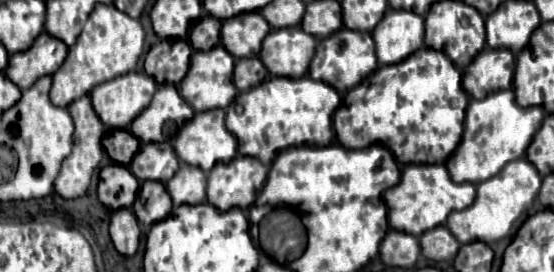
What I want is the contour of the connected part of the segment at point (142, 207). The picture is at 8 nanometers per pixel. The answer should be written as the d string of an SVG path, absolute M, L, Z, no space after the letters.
M147 180L133 204L133 212L139 222L143 224L155 224L161 222L171 212L171 196L165 188L165 184L157 184L153 180Z

